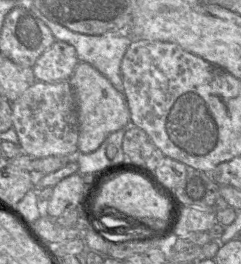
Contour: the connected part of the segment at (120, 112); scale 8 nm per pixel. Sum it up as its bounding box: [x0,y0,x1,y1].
[69,61,131,153]

